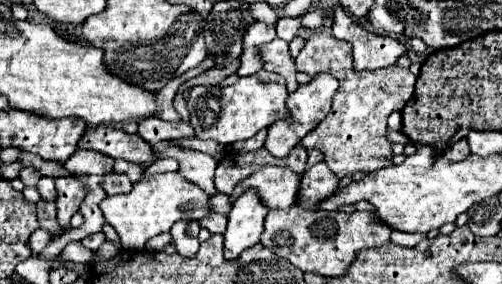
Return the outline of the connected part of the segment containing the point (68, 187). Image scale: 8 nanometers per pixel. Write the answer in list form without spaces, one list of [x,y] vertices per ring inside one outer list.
[[[67,175],[61,179],[55,179],[57,187],[57,221],[61,229],[69,229],[69,219],[77,213],[81,201],[87,195],[87,187],[83,183],[83,177],[77,179],[77,175]]]

